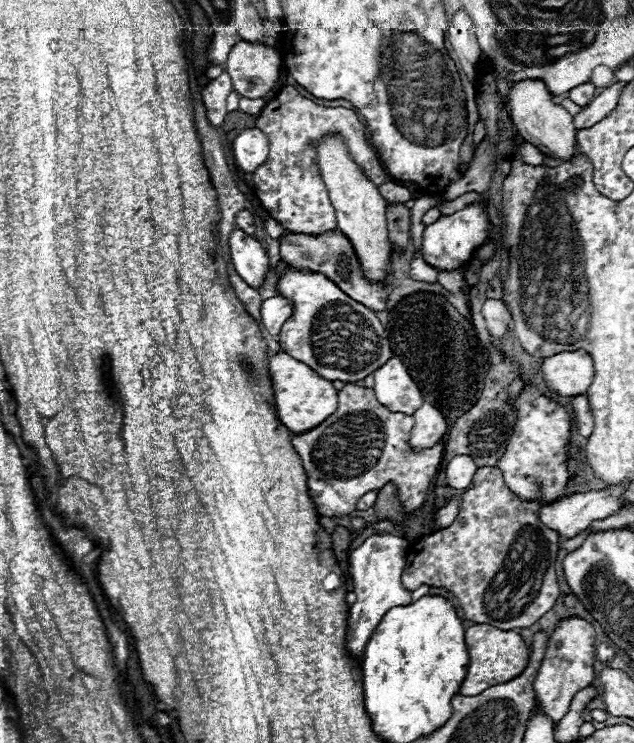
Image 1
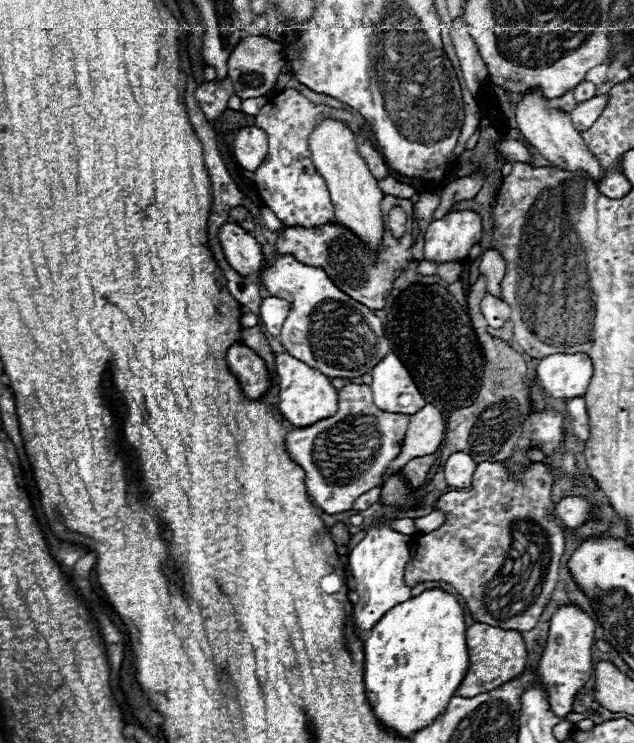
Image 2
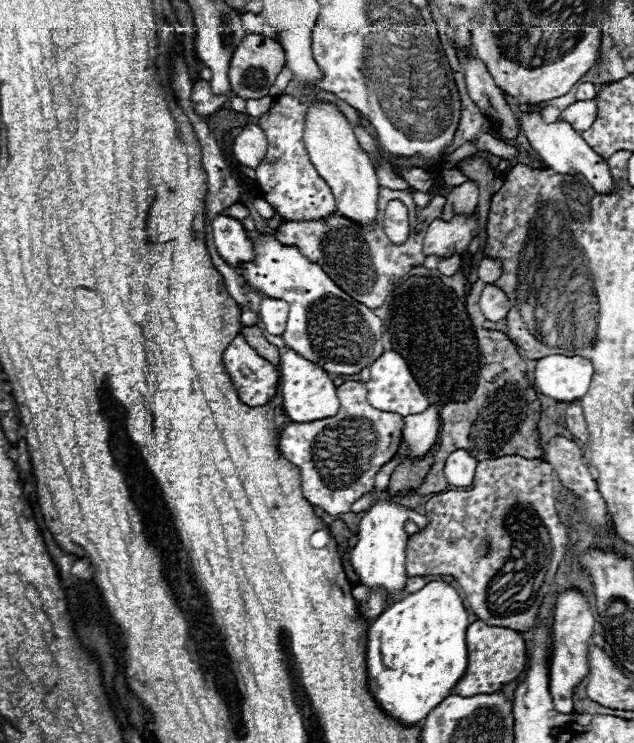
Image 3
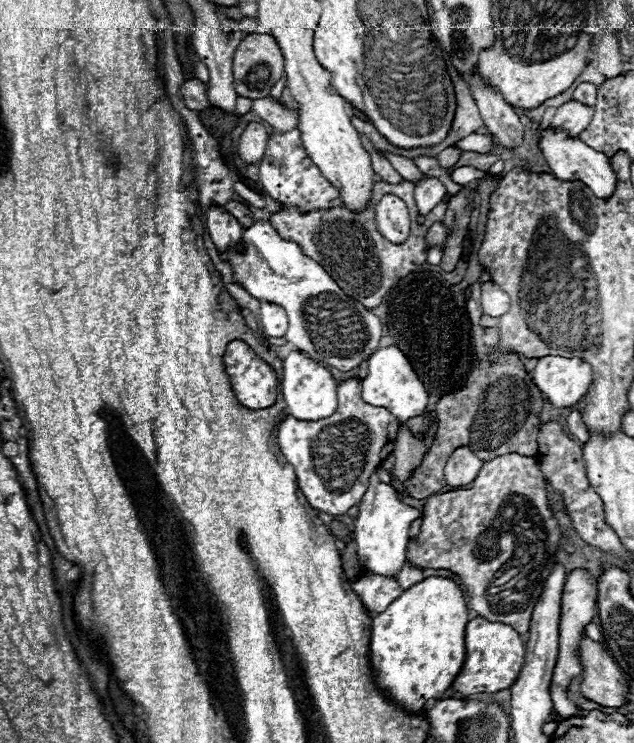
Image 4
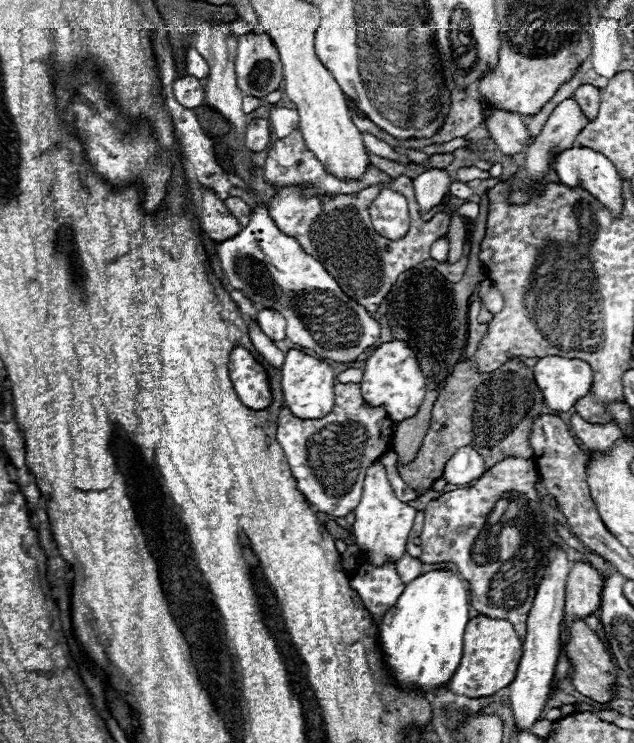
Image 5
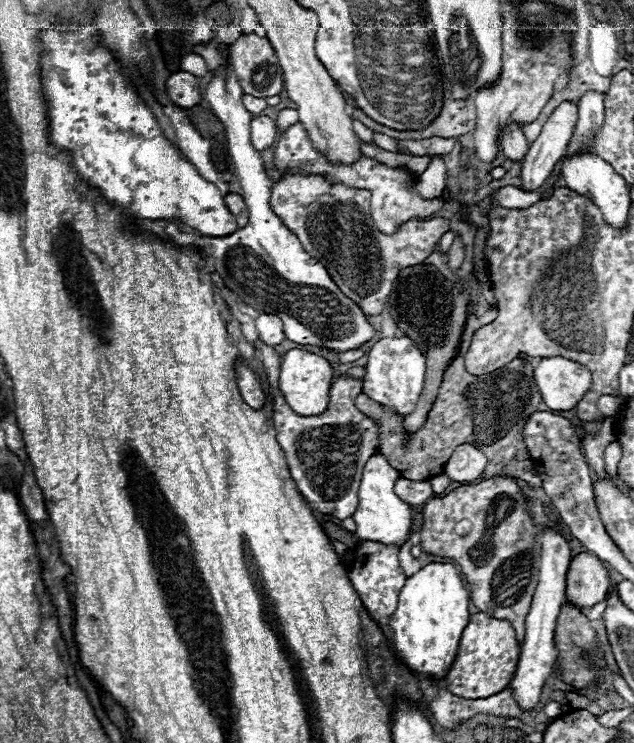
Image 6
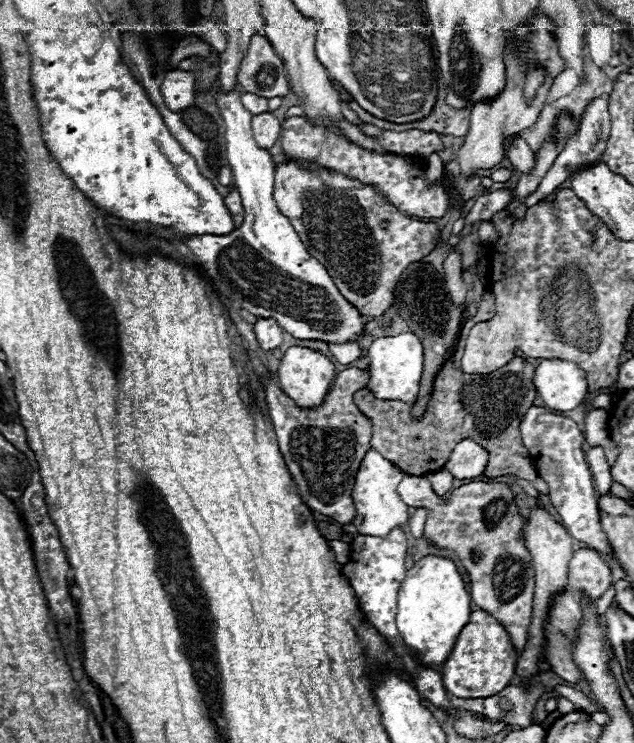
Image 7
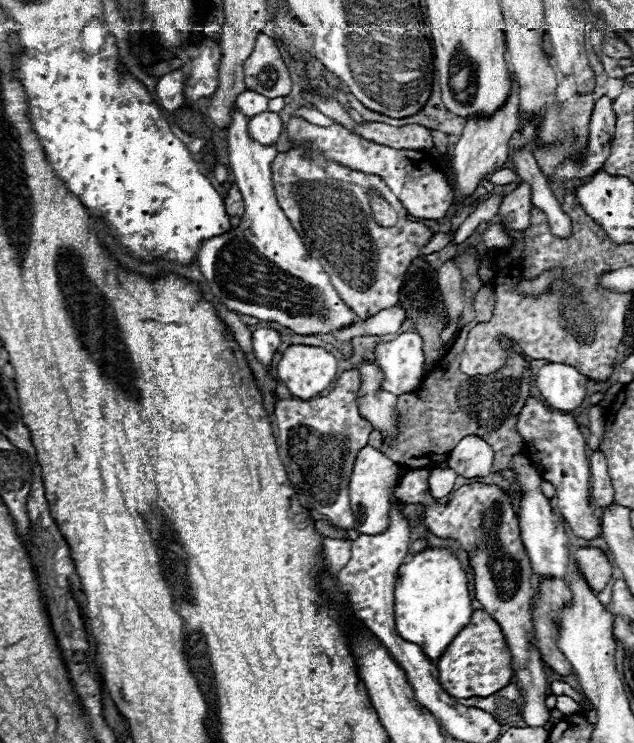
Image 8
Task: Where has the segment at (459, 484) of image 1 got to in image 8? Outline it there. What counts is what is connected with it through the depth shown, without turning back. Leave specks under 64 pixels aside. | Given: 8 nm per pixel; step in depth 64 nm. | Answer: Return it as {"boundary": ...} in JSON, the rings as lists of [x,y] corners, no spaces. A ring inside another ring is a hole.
{"boundary":[[[464,436],[450,452],[448,468],[454,470],[458,476],[476,478],[490,474],[492,460],[494,452],[484,440],[480,440],[478,436]]]}

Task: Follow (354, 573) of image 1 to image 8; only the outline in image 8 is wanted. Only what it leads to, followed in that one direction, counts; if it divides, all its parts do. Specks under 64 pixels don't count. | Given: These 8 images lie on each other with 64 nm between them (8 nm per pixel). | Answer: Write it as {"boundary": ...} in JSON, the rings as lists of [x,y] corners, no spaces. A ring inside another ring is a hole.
{"boundary":[[[366,446],[360,450],[352,476],[350,476],[350,504],[356,518],[354,530],[360,534],[382,534],[390,524],[390,506],[394,502],[394,488],[398,484],[398,468],[392,460],[380,454],[376,448]]]}

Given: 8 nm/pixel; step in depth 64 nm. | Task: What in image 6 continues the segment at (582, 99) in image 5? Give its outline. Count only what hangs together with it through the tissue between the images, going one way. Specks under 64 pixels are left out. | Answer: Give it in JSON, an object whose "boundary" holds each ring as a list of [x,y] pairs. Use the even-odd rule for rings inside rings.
{"boundary":[[[586,92],[578,102],[578,128],[574,138],[570,140],[566,154],[576,154],[582,150],[592,150],[584,140],[592,136],[592,132],[604,122],[604,96],[600,92]]]}

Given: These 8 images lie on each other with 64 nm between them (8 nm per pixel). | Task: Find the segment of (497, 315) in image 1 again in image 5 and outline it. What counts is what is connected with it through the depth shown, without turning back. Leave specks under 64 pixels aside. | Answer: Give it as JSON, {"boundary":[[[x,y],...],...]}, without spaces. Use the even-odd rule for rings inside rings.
{"boundary":[[[482,280],[480,282],[480,298],[482,298],[482,304],[486,306],[486,310],[490,314],[498,314],[502,308],[504,308],[504,298],[502,294],[494,288],[492,280]]]}

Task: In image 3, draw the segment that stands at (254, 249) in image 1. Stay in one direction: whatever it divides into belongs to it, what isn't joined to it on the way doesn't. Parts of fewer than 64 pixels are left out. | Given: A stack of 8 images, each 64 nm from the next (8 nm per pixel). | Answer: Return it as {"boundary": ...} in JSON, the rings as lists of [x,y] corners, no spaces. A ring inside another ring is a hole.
{"boundary":[[[218,216],[212,228],[214,228],[216,248],[232,268],[240,268],[240,264],[256,260],[254,244],[238,220],[228,216]]]}

